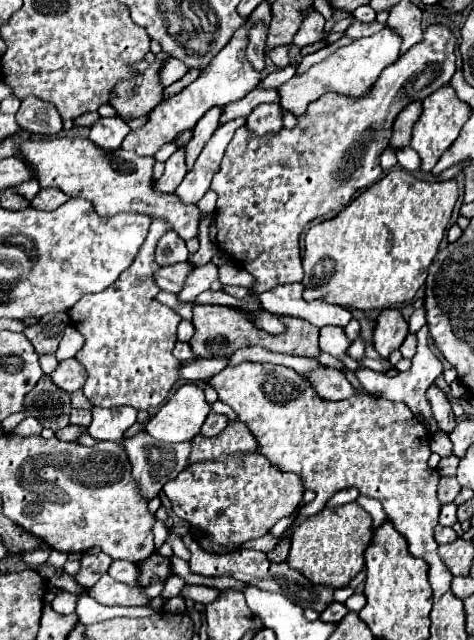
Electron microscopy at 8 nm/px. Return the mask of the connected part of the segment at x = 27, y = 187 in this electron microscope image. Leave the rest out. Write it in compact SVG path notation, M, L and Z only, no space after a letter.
M29 179L25 183L21 183L16 190L19 192L19 195L27 197L27 199L33 199L37 195L37 191L40 190L39 183L35 179Z

